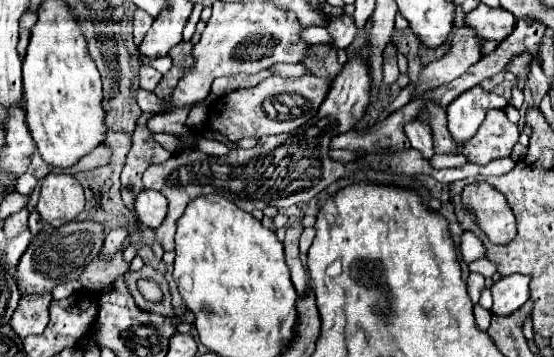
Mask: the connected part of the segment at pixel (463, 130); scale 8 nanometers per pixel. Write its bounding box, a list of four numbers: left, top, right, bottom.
[448,85,508,146]

